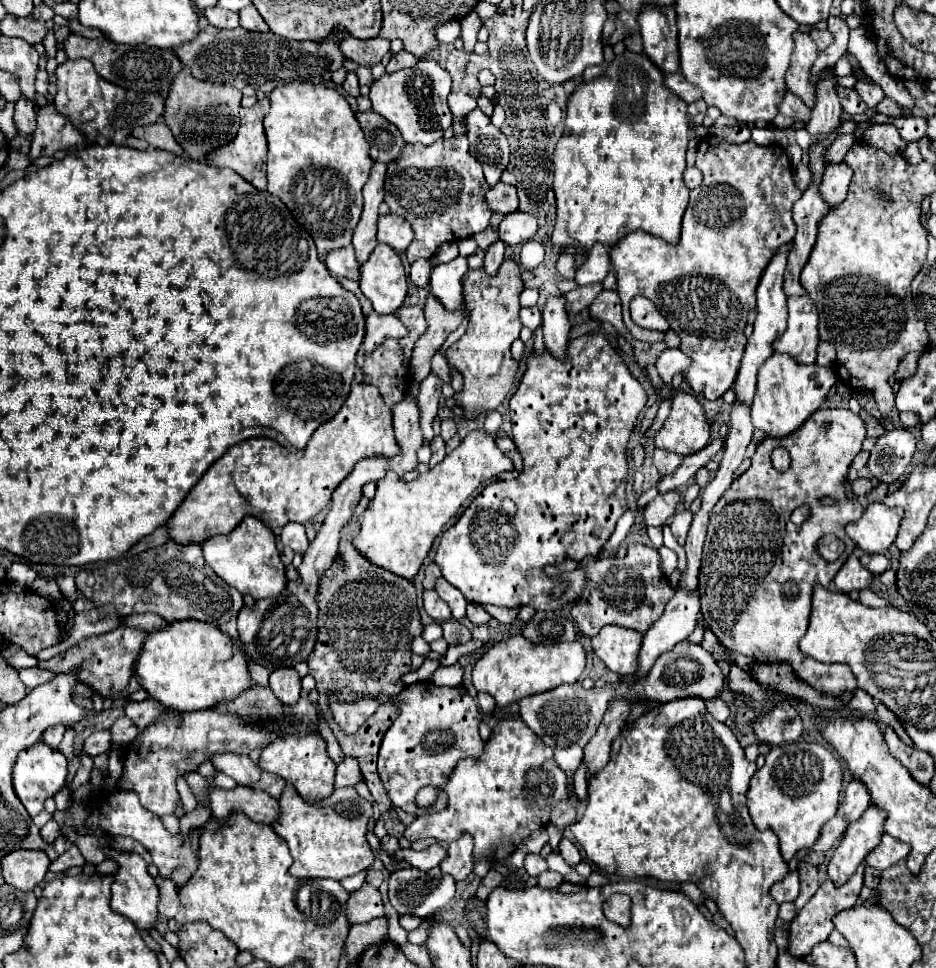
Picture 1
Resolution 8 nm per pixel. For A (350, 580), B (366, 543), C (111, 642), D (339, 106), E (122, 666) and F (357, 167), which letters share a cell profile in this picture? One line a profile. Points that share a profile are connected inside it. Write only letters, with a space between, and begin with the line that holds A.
A
B
C E
D F

